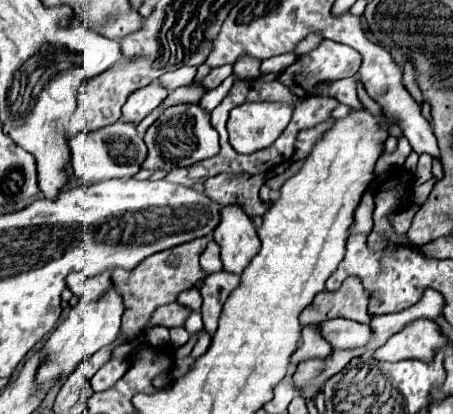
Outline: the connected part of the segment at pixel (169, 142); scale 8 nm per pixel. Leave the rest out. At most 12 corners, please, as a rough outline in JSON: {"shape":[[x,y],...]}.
{"shape":[[198,104],[146,130],[142,168],[164,172],[216,156],[218,132]]}

